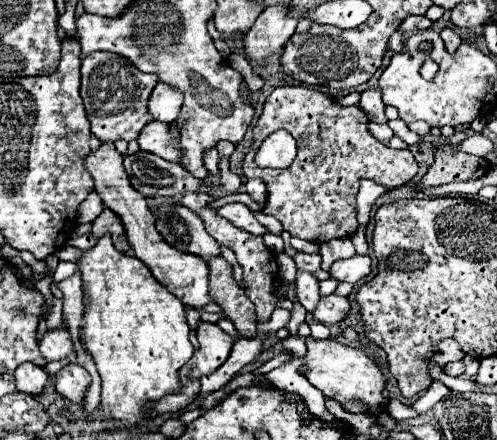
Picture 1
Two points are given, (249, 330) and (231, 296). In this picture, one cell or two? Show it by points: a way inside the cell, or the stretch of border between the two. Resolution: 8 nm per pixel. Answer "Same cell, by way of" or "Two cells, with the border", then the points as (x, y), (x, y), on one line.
Same cell, by way of (237, 315)

